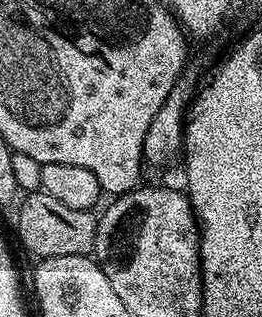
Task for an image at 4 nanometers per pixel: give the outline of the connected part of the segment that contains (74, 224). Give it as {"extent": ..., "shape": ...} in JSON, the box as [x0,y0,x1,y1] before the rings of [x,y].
{"extent":[18,192,98,259],"shape":[[[41,192],[27,193],[21,202],[22,207],[18,210],[18,238],[28,253],[35,254],[35,259],[85,258],[93,255],[96,232],[98,231],[98,218],[91,211],[67,208],[64,204],[60,204],[60,200],[55,200],[54,197]]]}

